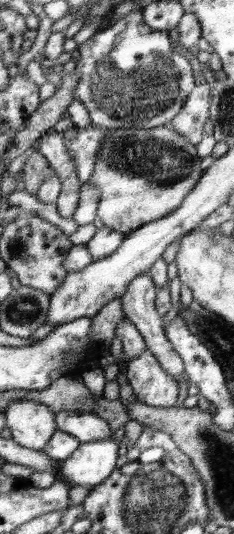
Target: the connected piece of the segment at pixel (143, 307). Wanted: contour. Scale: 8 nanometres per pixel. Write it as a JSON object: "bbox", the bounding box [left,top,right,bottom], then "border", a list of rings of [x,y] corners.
{"bbox":[121,274,189,386],"border":[[[149,274],[139,275],[135,277],[135,280],[131,281],[130,288],[127,288],[125,295],[121,297],[122,308],[125,318],[127,318],[132,324],[135,324],[139,333],[144,338],[146,348],[151,351],[162,363],[162,367],[167,370],[167,373],[175,377],[175,381],[179,381],[179,386],[182,381],[189,381],[187,374],[185,374],[185,364],[183,364],[182,358],[179,353],[175,352],[174,347],[167,339],[165,335],[165,329],[161,314],[158,314],[155,308],[155,294],[158,288],[155,282],[151,280]]]}

